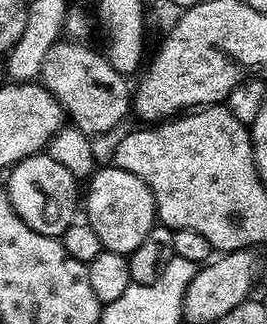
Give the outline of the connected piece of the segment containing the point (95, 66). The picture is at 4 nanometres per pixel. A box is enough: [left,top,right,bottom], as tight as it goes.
[41,39,133,135]

